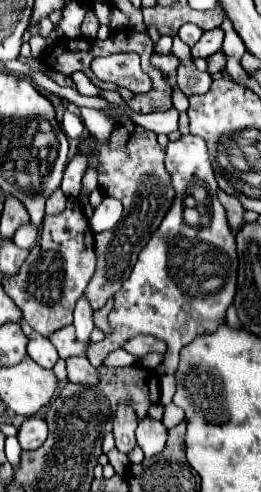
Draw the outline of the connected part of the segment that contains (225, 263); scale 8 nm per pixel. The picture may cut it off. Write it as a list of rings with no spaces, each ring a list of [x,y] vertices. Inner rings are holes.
[[[193,134],[169,142],[165,168],[169,170],[177,192],[175,202],[147,246],[139,252],[131,276],[113,296],[115,304],[109,312],[111,334],[97,344],[89,344],[91,348],[87,348],[87,358],[95,366],[101,366],[105,356],[119,350],[125,340],[137,334],[151,334],[167,342],[167,354],[162,364],[164,375],[173,375],[179,364],[181,348],[195,336],[213,332],[217,324],[225,320],[225,312],[233,302],[237,280],[235,236],[227,224],[225,208],[217,200],[217,180],[205,142]],[[189,196],[195,198],[195,208],[201,212],[201,230],[187,226],[183,220],[185,198]]]

